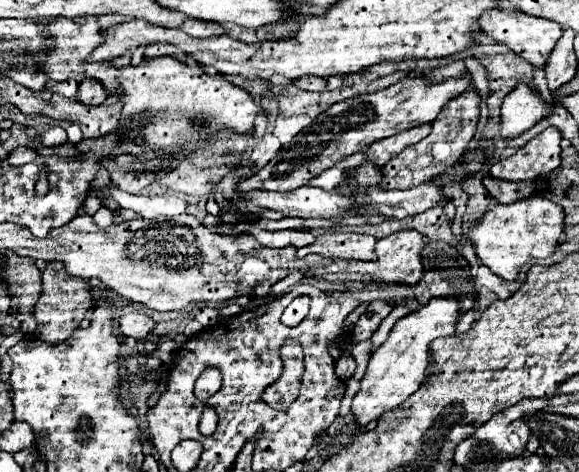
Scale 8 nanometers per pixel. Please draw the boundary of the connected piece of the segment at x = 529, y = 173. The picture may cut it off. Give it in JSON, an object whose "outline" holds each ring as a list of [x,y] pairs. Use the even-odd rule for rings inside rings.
{"outline":[[[546,128],[512,156],[492,164],[490,176],[502,180],[534,180],[552,172],[560,164],[560,140],[562,134],[558,128]]]}

